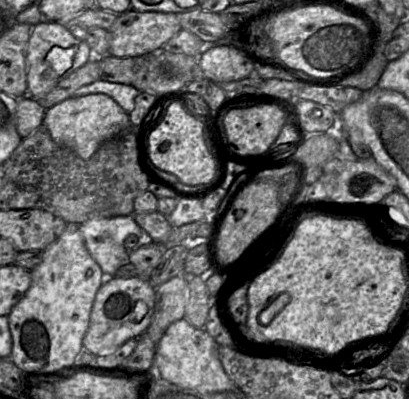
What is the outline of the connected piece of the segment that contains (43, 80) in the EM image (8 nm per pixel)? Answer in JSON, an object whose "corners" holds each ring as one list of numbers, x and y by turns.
{"corners":[[42,19,32,27,26,50,27,96,40,99,61,80,82,67,95,56,85,40,74,37,63,25]]}

